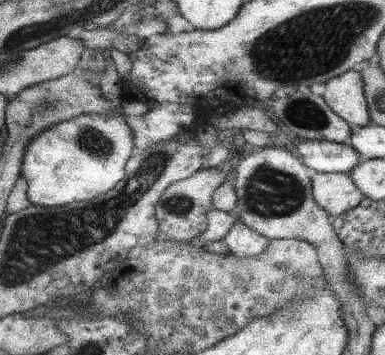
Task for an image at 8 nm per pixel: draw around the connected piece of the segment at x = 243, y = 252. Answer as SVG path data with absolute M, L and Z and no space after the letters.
M239 220L232 224L223 238L227 246L227 253L233 258L254 258L264 252L269 239L262 236Z

